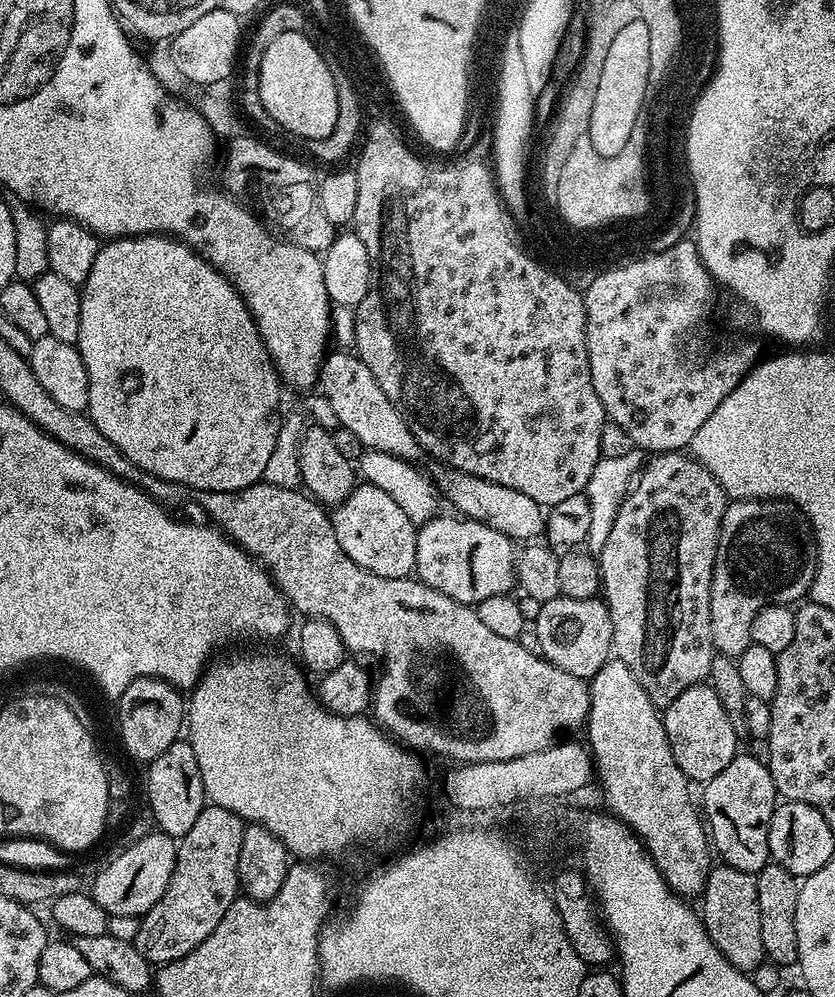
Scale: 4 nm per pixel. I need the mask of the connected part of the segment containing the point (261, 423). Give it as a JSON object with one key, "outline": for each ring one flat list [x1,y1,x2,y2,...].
{"outline":[[145,234,143,236,122,236,112,238,97,250,89,277,80,288,82,323,78,325,80,357,86,366,90,398,88,416,142,470,163,480,184,485,185,489,196,492,237,492,251,484,263,481,266,461,274,450,278,438,281,417,276,416,280,408,280,388,282,381,276,372,274,362,258,334,258,326,246,302,236,293,236,287,223,276,214,265,203,260,198,253,181,240,168,234]]}

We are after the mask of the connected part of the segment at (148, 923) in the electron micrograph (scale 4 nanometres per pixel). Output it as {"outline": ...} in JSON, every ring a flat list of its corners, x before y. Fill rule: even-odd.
{"outline":[[206,806,198,814,194,826,190,826,190,830,186,830,186,834,179,837,176,845,176,861,174,862,174,874,170,874,170,882,166,886,166,890,162,894,162,898,158,898,158,902,154,902,154,906,142,917,140,929,134,941,138,954,142,954,142,958,146,958,148,963,153,966,163,966,181,960,186,954,190,954,190,950,197,948,202,942,206,942,206,938,210,938,210,934,214,934,214,926,218,926,218,922,222,922,222,914,226,914,226,910,238,898,238,889,240,879,238,878,238,850,242,850,242,834,244,833,246,824,240,819,238,814,234,814,225,808,217,808,215,806]]}

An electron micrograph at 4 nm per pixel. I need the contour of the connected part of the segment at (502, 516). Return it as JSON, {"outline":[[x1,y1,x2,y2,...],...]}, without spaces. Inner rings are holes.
{"outline":[[445,467,444,472,435,473,434,483,439,495,444,496,457,508,455,511,461,517,477,520,502,534,506,534,513,542,532,542,536,536,545,531,546,516,542,511,542,505,534,502,522,494,522,490,514,490,510,486,502,486,498,482,490,482,486,478,478,478,474,474,457,472,455,468]]}

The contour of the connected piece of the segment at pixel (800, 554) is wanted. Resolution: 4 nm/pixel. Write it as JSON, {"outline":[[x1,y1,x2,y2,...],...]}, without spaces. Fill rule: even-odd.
{"outline":[[783,499,732,500,722,514,718,530,718,550,712,567,710,586,710,634,712,647,721,656,738,658,752,643,750,626,758,610,771,604,795,605,811,593,816,577,816,537,812,525,795,504]]}

